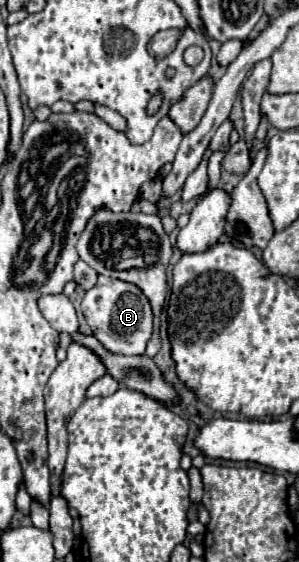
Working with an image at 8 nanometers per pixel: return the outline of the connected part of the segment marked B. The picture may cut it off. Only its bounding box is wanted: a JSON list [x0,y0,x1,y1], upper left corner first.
[82,276,152,356]

